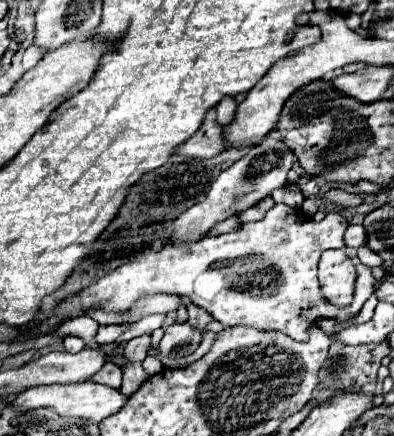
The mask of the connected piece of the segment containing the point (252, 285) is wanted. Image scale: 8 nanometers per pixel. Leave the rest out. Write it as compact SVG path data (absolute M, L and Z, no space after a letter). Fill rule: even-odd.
M275 204L263 220L245 224L237 232L221 234L215 238L207 236L193 244L165 246L155 254L147 254L119 266L97 284L63 300L57 306L55 316L35 328L29 338L53 332L65 318L71 318L75 308L103 308L107 312L117 312L131 308L139 298L147 294L165 292L187 296L193 304L205 308L225 326L243 324L263 330L283 330L293 340L307 340L311 324L321 318L349 320L359 314L365 300L375 292L375 278L371 268L363 266L353 252L351 258L357 264L357 288L353 306L335 308L323 302L319 294L317 262L323 246L345 248L343 236L347 226L347 220L335 212L327 214L319 224L297 208Z

